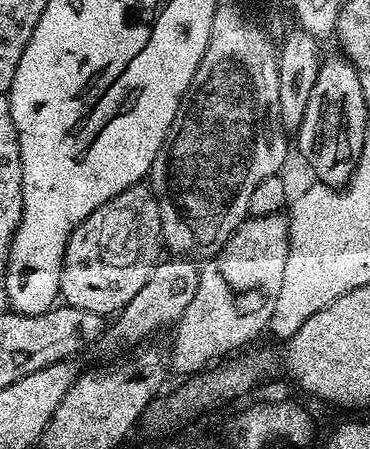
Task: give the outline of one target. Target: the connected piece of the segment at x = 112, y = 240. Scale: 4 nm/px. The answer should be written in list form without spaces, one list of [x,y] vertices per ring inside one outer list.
[[[145,182],[124,189],[124,193],[116,193],[116,197],[104,201],[100,209],[88,213],[86,220],[70,235],[62,258],[58,286],[61,302],[65,306],[84,309],[88,313],[96,313],[103,317],[110,317],[110,314],[113,316],[121,312],[122,308],[128,305],[128,301],[132,301],[132,297],[140,293],[140,289],[144,289],[163,251],[160,205],[154,200],[153,190]]]

